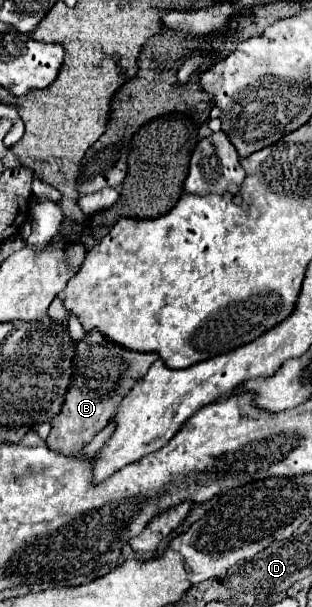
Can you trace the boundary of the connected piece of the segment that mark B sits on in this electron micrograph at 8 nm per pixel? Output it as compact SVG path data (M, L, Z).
M98 331L86 333L86 341L76 341L76 363L86 363L86 367L78 367L74 381L66 393L66 401L62 405L62 413L54 417L50 443L48 447L60 455L74 457L80 455L82 447L92 441L96 433L100 433L110 417L114 415L116 407L120 405L122 397L130 391L130 387L140 381L150 365L158 359L154 353L134 353L126 351L110 341L106 341Z

